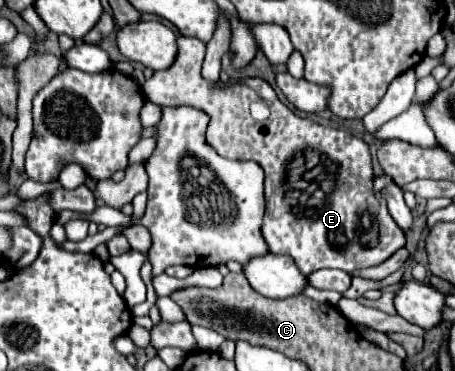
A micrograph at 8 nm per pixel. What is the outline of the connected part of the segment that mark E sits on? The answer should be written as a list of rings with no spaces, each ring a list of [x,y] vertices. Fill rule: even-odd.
[[[180,36],[180,38],[178,38],[178,58],[176,58],[176,62],[174,62],[168,70],[154,72],[154,76],[142,84],[144,96],[146,96],[148,100],[160,104],[160,106],[184,106],[184,104],[188,104],[188,106],[196,106],[196,108],[204,110],[204,112],[210,116],[210,126],[208,126],[208,134],[206,134],[208,144],[210,144],[220,156],[230,158],[230,160],[254,160],[254,162],[258,162],[258,164],[264,168],[264,174],[266,174],[266,180],[264,180],[264,186],[266,186],[266,188],[264,188],[266,214],[264,214],[262,234],[264,234],[264,238],[266,238],[266,242],[268,242],[268,246],[270,246],[272,252],[292,256],[292,258],[296,260],[298,268],[308,276],[308,274],[312,274],[314,270],[320,270],[320,268],[338,268],[338,270],[344,270],[344,272],[354,272],[354,270],[360,270],[360,268],[370,268],[370,266],[382,264],[382,262],[388,260],[396,250],[400,250],[400,248],[406,244],[406,234],[398,228],[396,220],[392,220],[392,216],[388,214],[388,210],[386,210],[384,202],[380,200],[380,196],[372,192],[372,164],[370,164],[370,152],[368,152],[368,146],[366,146],[364,140],[360,140],[360,138],[356,138],[356,136],[352,136],[352,134],[348,134],[348,132],[344,132],[344,130],[336,130],[336,128],[330,128],[330,126],[322,126],[322,124],[318,124],[318,122],[312,122],[312,120],[306,120],[306,118],[296,116],[286,104],[280,102],[280,98],[276,96],[274,88],[272,88],[266,80],[262,80],[262,78],[244,78],[244,80],[232,82],[232,84],[220,84],[220,82],[218,82],[218,84],[208,84],[208,80],[204,80],[204,76],[202,76],[204,54],[206,54],[206,44],[204,44],[204,42],[200,42],[198,38]],[[254,102],[262,102],[262,104],[268,106],[270,114],[268,114],[266,120],[256,120],[256,118],[252,116],[252,110],[250,110],[250,108],[252,108]],[[368,204],[376,204],[376,206],[372,208],[372,216],[374,216],[374,220],[376,220],[376,224],[378,224],[378,242],[376,242],[374,246],[364,244],[364,242],[362,242],[362,234],[360,234],[362,214],[368,214],[368,210],[370,210]],[[302,218],[306,218],[308,224],[302,224]]]

